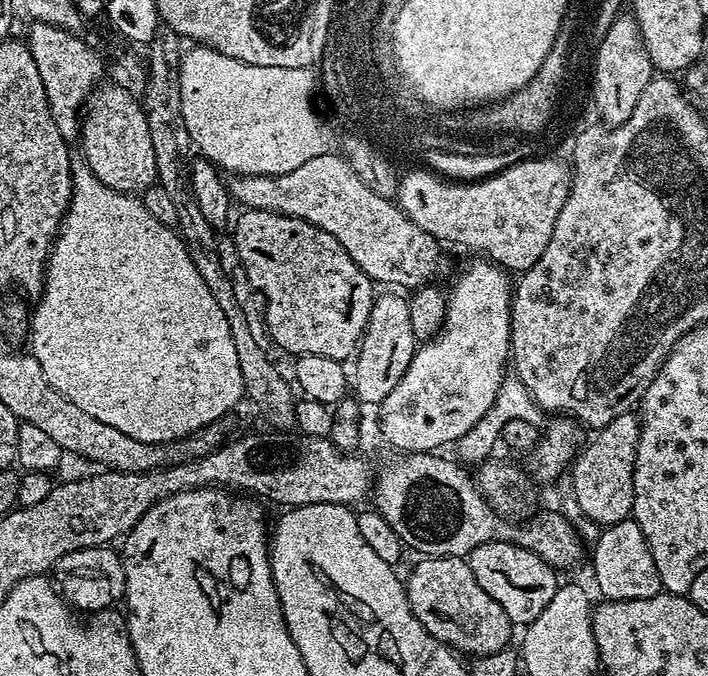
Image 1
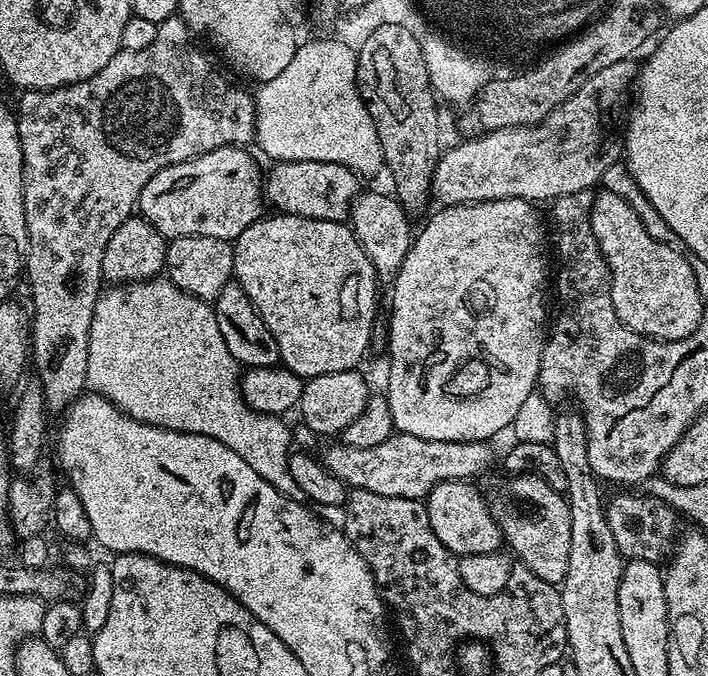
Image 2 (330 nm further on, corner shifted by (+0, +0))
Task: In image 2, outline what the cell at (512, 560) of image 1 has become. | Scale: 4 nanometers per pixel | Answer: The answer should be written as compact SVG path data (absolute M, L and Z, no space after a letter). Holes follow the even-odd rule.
M443 480L426 498L428 505L428 525L438 534L438 542L446 546L453 554L459 558L466 554L490 554L499 552L502 548L502 537L500 527L495 518L492 517L492 510L487 499L480 497L480 492L475 488L475 483L467 480Z

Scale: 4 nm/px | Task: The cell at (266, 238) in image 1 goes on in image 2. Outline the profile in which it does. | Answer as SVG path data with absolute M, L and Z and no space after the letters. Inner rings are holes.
M268 214L254 221L232 244L235 283L246 290L250 302L270 326L283 367L301 378L351 372L364 355L369 355L376 316L376 271L347 223L305 216Z

